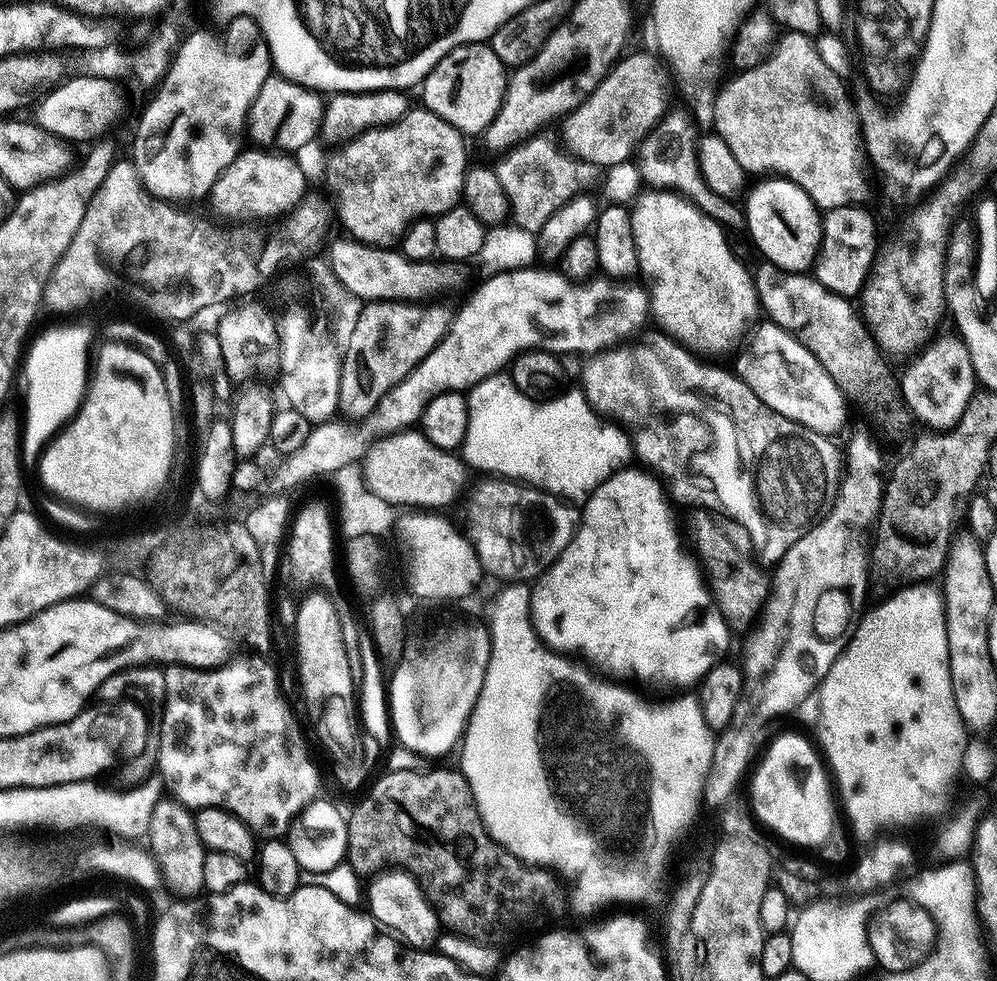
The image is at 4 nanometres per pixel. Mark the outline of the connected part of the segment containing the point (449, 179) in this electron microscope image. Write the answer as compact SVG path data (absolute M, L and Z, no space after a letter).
M423 106L409 107L401 120L394 121L393 124L385 124L383 128L369 128L361 136L356 136L347 144L343 145L332 156L332 161L329 162L328 168L332 171L332 184L336 187L336 192L340 195L340 204L338 200L338 220L344 223L344 228L349 237L353 240L360 241L361 244L370 244L377 248L392 248L399 245L401 238L404 237L404 232L416 220L425 218L437 218L443 215L444 212L450 211L456 205L461 203L464 194L464 173L470 167L468 161L468 152L464 149L466 143L465 137L454 126L450 126L442 118L438 118L438 114L428 111Z

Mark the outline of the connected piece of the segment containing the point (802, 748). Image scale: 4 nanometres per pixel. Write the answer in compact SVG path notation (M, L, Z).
M788 732L785 736L780 736L768 749L759 757L758 763L755 765L752 776L752 808L755 819L761 825L765 824L772 832L777 832L784 840L789 840L793 846L799 846L804 840L812 840L818 846L822 842L826 842L826 838L837 827L836 812L838 816L838 808L834 803L834 788L830 783L829 773L826 771L826 764L818 755L817 749L804 736L799 736L796 732Z

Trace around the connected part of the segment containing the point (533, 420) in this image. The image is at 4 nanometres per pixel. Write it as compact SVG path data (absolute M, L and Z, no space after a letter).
M497 374L486 377L475 384L466 396L468 425L462 445L463 459L471 467L473 464L476 468L489 468L490 471L497 472L497 477L523 482L572 502L583 501L591 496L599 484L605 484L620 469L629 467L634 453L628 433L619 424L602 418L600 413L594 411L588 405L583 391L575 391L565 391L563 394L541 399L544 401L539 404L538 401L531 400L536 398L527 391L514 386L511 375Z

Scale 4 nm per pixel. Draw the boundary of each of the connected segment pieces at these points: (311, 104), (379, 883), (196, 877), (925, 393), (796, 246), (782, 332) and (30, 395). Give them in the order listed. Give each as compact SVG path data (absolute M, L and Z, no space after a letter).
M269 78L258 90L257 97L249 107L246 123L247 139L252 139L256 143L253 145L256 146L275 145L281 153L296 154L299 148L304 148L312 139L317 139L320 120L324 117L324 105L325 101L319 91L303 88L292 80Z
M385 870L371 877L369 884L372 885L369 888L367 885L366 888L366 908L381 929L395 934L409 948L432 950L437 947L437 940L442 935L440 916L410 873L403 870Z
M162 798L155 804L154 812L151 814L146 840L147 843L150 842L148 848L156 859L163 883L166 882L174 893L180 895L177 897L195 897L204 886L202 877L206 849L198 838L193 813L174 798Z
M939 335L927 348L919 354L913 355L910 360L912 365L905 370L904 377L899 377L898 380L899 395L914 420L920 424L925 424L925 429L937 432L946 432L949 428L954 427L962 418L962 414L966 414L966 406L970 406L972 397L978 391L976 371L968 357L967 343L963 339L959 340L956 336L944 335Z
M764 178L756 189L749 191L746 196L746 232L752 235L758 251L764 255L767 263L778 266L784 272L807 273L815 265L816 255L820 253L822 238L822 212L816 203L794 182L783 178Z
M771 322L757 323L739 356L734 371L746 386L750 386L750 390L754 390L754 394L758 394L763 404L829 438L843 430L848 420L849 401L834 378L830 378L826 366L814 358L810 349L802 346L797 336Z
M54 326L40 336L33 337L29 343L22 364L22 378L26 380L26 414L22 428L22 456L25 461L39 459L48 441L60 428L76 415L77 409L87 392L87 381L90 374L90 352L88 348L92 332L84 326Z

